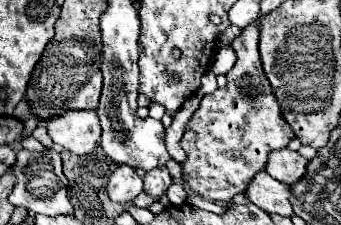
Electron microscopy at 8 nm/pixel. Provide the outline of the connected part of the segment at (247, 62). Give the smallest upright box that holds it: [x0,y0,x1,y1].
[180,22,294,202]

